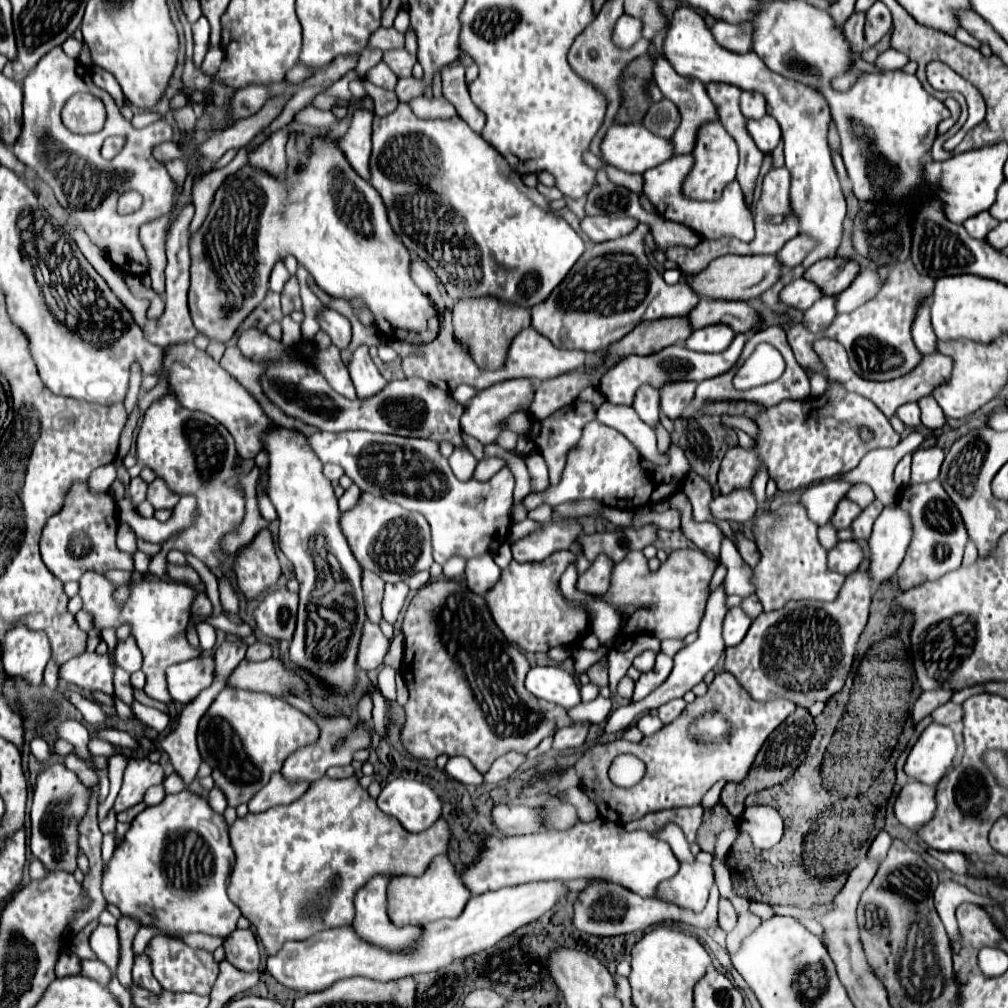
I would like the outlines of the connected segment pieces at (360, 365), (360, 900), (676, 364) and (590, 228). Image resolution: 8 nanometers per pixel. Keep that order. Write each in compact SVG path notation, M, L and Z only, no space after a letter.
M363 344L359 346L353 354L351 354L351 362L349 362L349 374L351 380L355 384L357 396L359 398L367 398L377 394L379 390L383 390L383 386L387 384L387 380L379 374L377 366L373 364L371 356L369 356L369 348Z
M375 876L371 878L363 888L357 890L355 894L355 918L351 922L353 930L357 932L357 936L361 936L365 942L369 944L377 944L385 950L391 950L391 952L397 952L401 948L409 948L409 944L413 940L417 940L417 936L421 936L421 928L413 928L413 926L403 926L403 928L397 928L393 926L391 920L387 920L387 882L389 878L387 876Z
M735 336L733 344L729 344L729 348L725 352L717 352L717 354L705 354L705 352L693 352L685 346L667 346L661 352L655 352L651 356L629 356L629 360L621 360L619 364L615 364L613 368L609 368L599 382L599 387L603 394L607 396L609 402L613 404L633 404L633 396L637 392L637 388L645 382L649 382L655 388L661 388L665 384L665 380L695 380L701 382L705 378L713 378L719 376L723 372L727 372L737 358L741 356L741 350L745 346L747 336Z
M605 214L597 216L585 216L581 220L581 230L593 240L593 242L605 242L613 238L627 236L637 226L631 218L609 218Z

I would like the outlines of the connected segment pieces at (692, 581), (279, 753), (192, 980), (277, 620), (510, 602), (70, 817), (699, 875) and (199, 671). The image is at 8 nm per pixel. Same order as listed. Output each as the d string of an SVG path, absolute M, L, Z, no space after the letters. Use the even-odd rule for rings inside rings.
M683 548L673 551L664 566L651 572L647 568L647 558L643 552L631 552L621 562L613 566L613 580L605 600L621 608L621 636L633 638L637 634L651 634L659 640L665 638L685 638L697 632L701 616L705 614L705 602L709 598L711 576L719 560L705 556L697 548Z
M225 688L199 720L197 746L201 758L213 768L215 786L223 790L229 806L249 802L297 748L319 738L317 724L289 702L237 688Z
M163 934L153 936L145 948L145 954L151 960L153 976L157 978L161 988L167 992L195 992L195 994L205 996L211 992L211 988L217 980L217 974L219 974L219 966L213 960L211 952L195 950L195 948L187 946L183 940L173 938L173 936L163 936Z
M285 586L271 590L255 610L255 622L261 634L273 640L291 640L297 620L297 594Z
M557 550L541 562L519 564L511 560L509 568L501 572L501 580L485 594L489 612L505 634L505 638L525 652L549 652L549 648L571 644L589 630L587 614L565 604L565 598L559 590L559 578L569 566L569 560L575 560L571 550Z
M61 764L45 766L37 778L33 794L33 812L31 812L31 852L49 872L77 870L77 822L85 816L89 790L81 784L75 772L67 770Z
M703 862L681 864L673 880L665 880L665 884L657 886L657 896L653 898L691 912L701 912L707 904L711 884L713 884L713 870L709 864Z
M207 654L167 668L169 694L173 696L175 702L181 704L189 704L193 698L197 698L199 692L213 682L213 678L215 678L215 662L213 656Z

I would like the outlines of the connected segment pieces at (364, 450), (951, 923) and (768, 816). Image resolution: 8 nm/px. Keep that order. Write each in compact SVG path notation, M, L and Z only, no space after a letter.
M319 430L309 436L309 444L323 464L339 464L361 490L383 494L387 500L399 502L407 510L421 512L431 524L433 558L437 564L445 564L451 556L469 560L487 552L493 554L501 542L507 540L515 488L515 478L509 468L499 470L489 482L479 482L475 478L461 482L441 456L439 444L425 438L395 434L333 434Z
M941 882L935 890L935 908L945 924L945 930L953 942L957 942L961 936L957 936L957 920L955 920L955 908L963 902L973 902L980 906L997 905L997 902L987 896L973 894L965 886L957 882Z
M745 806L739 828L751 836L755 848L771 848L783 836L783 818L769 806Z

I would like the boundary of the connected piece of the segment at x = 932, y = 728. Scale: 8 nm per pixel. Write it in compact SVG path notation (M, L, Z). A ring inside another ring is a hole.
M933 722L923 730L919 740L911 748L903 770L909 778L933 786L945 776L945 772L953 764L955 754L957 744L953 730L949 726Z

